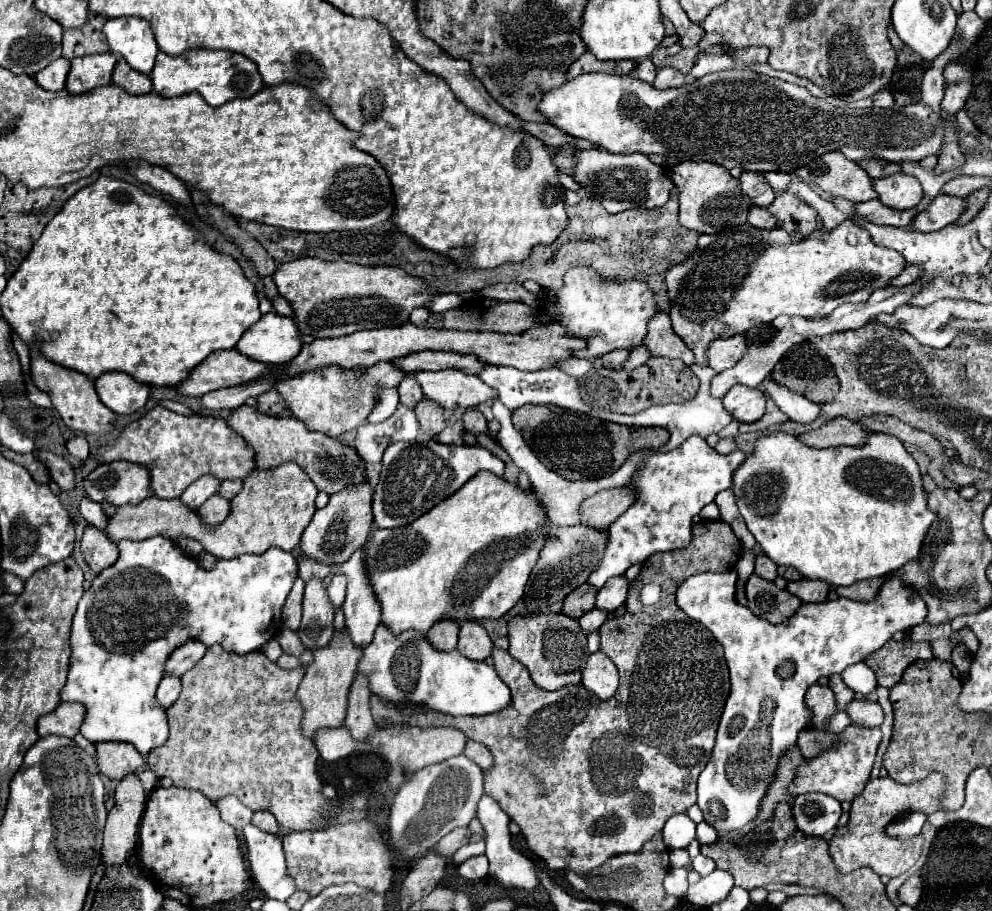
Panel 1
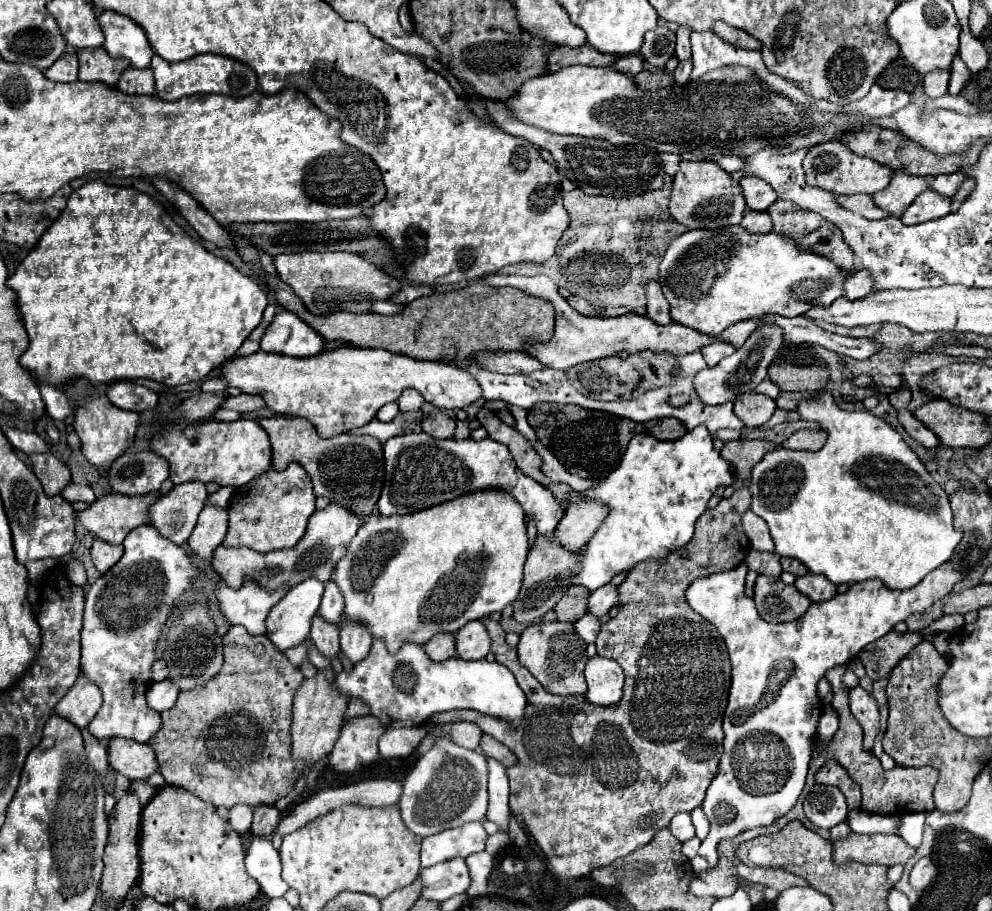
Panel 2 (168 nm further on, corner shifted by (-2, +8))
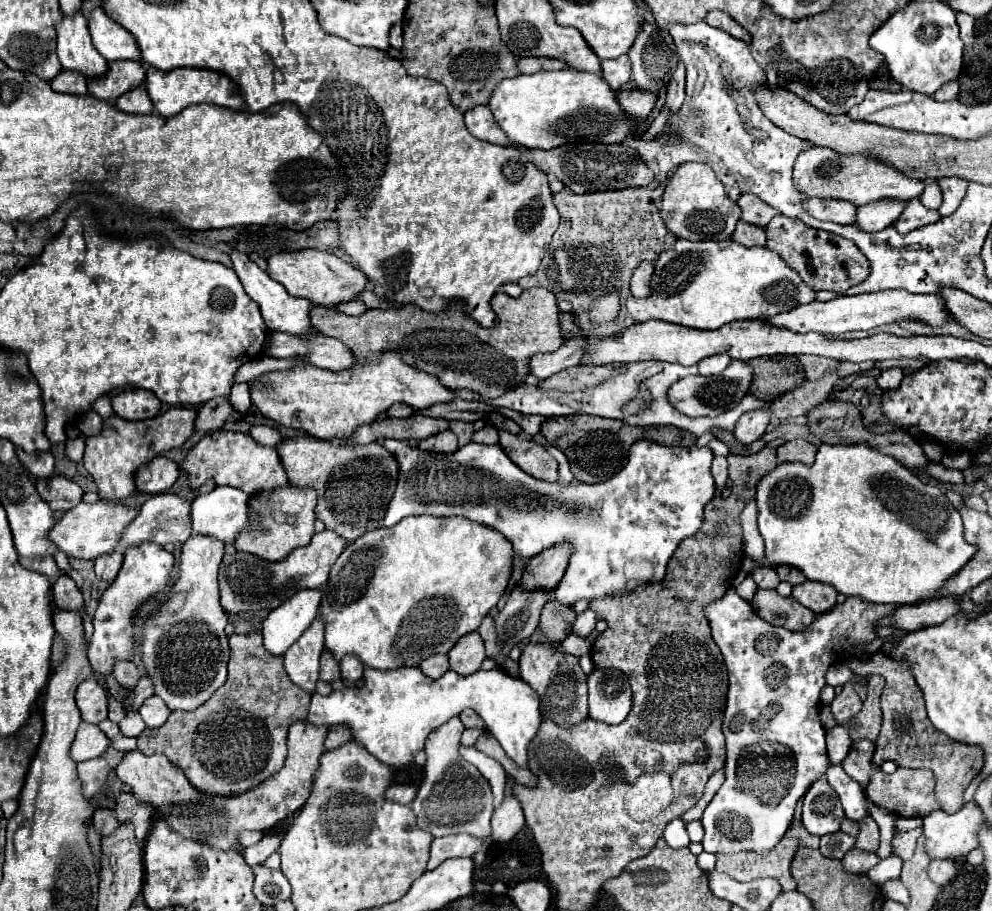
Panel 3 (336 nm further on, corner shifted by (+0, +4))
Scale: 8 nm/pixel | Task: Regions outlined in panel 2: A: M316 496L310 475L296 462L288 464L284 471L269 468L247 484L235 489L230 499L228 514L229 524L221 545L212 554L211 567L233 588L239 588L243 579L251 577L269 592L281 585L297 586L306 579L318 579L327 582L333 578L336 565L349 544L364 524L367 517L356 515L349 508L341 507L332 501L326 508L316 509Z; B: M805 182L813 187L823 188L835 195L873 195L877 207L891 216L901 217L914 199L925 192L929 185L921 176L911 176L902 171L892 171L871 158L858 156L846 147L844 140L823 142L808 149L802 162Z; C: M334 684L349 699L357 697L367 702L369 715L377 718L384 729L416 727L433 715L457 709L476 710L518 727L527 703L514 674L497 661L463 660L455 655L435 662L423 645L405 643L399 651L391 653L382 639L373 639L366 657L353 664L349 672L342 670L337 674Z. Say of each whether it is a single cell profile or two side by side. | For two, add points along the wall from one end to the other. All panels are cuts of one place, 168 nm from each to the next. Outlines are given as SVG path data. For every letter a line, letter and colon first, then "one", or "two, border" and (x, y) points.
A: two, border (315, 510), (306, 522), (304, 533), (292, 547), (261, 553), (244, 546), (220, 545)
B: two, border (893, 171), (887, 185), (872, 194)
C: one

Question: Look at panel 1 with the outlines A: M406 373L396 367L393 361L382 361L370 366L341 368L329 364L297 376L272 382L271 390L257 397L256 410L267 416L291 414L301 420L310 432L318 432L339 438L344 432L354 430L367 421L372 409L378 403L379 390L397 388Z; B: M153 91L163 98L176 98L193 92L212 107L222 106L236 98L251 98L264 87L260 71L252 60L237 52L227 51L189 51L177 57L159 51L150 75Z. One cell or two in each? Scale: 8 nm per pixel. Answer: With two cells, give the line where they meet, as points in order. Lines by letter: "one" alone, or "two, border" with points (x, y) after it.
A: two, border (271, 388), (282, 398), (284, 409), (287, 412)
B: one

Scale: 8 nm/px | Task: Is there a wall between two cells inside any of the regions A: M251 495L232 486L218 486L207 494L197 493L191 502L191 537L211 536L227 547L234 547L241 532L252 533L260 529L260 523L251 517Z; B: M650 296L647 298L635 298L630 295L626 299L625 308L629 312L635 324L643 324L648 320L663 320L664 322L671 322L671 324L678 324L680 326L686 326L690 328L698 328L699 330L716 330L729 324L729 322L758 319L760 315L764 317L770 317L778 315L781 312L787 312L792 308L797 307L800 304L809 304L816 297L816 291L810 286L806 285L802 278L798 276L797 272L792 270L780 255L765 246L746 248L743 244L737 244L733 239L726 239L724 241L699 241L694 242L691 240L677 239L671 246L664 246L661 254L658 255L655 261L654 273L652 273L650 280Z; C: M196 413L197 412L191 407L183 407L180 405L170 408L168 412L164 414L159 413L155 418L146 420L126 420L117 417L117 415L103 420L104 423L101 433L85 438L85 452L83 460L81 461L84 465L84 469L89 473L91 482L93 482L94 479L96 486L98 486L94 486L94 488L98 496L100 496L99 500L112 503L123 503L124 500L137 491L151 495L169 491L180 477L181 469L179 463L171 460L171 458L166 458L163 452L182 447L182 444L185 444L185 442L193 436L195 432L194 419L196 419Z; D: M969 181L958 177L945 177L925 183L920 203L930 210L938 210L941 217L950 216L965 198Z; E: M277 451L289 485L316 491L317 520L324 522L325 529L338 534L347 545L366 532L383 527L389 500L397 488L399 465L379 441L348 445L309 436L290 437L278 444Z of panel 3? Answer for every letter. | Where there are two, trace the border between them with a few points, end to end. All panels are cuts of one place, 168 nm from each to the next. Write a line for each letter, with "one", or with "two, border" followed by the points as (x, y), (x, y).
A: one
B: one
C: two, border (162, 455), (159, 454), (143, 464), (134, 473), (134, 484), (137, 490)
D: two, border (937, 181), (942, 195), (938, 209)
E: one

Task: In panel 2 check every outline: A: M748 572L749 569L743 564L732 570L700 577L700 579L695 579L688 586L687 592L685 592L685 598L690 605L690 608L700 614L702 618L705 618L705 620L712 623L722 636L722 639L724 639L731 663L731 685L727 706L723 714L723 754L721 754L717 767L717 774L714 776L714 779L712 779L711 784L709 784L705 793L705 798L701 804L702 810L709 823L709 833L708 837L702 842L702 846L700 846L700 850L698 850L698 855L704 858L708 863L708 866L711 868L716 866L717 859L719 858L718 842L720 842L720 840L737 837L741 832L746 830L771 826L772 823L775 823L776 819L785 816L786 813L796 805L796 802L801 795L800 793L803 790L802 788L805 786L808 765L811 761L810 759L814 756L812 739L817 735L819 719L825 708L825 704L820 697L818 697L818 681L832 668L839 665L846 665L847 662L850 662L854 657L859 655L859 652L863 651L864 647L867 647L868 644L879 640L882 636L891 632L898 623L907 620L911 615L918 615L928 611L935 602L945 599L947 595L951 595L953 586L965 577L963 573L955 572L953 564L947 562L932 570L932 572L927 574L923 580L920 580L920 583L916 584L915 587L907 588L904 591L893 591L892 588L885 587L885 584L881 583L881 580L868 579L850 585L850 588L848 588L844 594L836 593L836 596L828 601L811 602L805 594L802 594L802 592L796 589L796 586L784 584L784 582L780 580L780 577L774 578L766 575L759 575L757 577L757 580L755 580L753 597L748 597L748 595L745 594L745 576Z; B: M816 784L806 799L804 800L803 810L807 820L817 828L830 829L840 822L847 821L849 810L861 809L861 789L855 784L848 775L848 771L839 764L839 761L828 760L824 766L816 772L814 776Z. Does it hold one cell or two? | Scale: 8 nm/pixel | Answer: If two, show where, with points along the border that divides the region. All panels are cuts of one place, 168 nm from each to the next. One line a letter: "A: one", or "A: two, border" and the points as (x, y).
A: two, border (753, 597), (757, 613), (770, 622), (798, 619), (811, 602)
B: two, border (816, 783), (834, 785), (844, 796), (849, 809)

